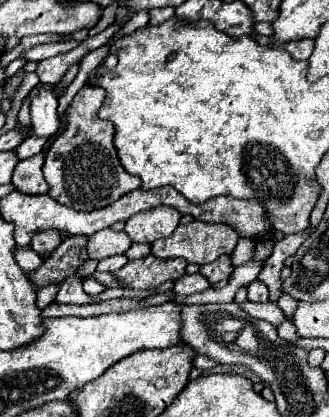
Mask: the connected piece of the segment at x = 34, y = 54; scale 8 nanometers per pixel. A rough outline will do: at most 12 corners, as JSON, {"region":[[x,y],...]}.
{"region":[[80,43],[39,44],[21,54],[41,61],[72,50]]}

